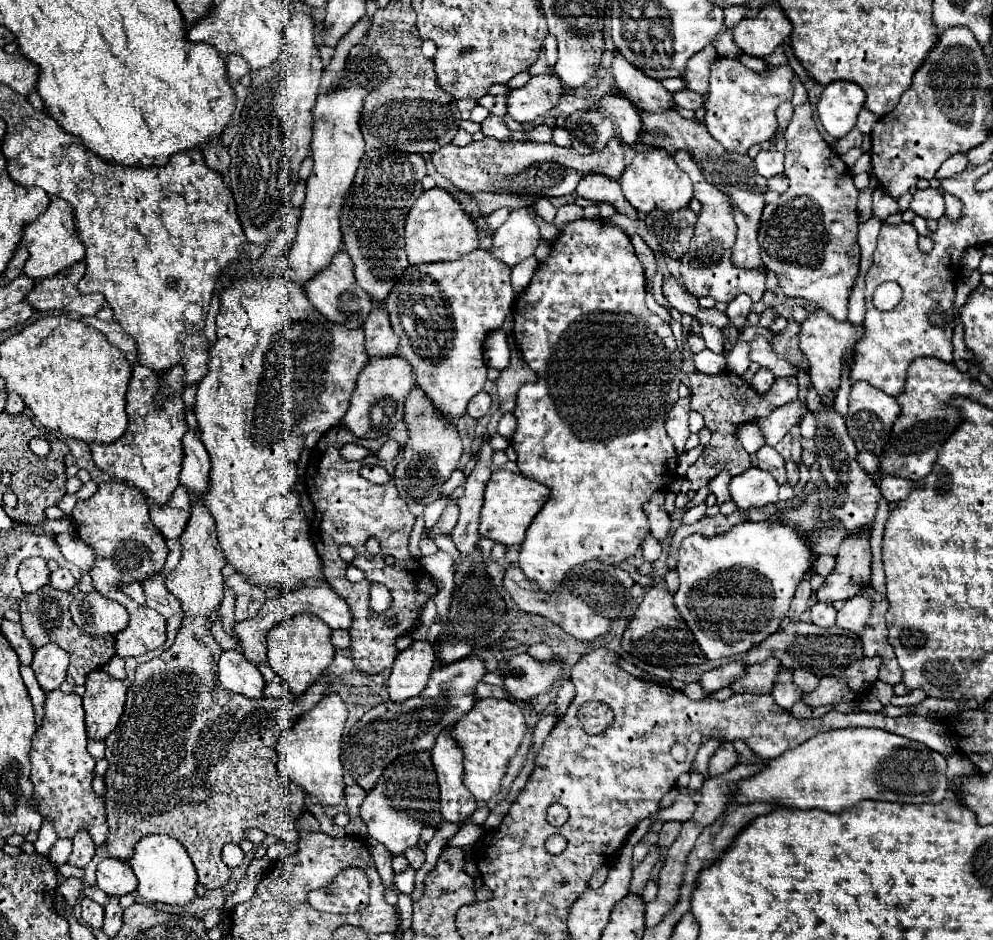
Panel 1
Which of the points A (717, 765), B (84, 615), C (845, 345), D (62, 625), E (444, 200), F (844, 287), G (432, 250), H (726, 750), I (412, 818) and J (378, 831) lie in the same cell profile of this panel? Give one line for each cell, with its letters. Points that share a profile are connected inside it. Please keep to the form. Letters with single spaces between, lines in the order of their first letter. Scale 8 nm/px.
A H
B
C
D
E G
F
I J

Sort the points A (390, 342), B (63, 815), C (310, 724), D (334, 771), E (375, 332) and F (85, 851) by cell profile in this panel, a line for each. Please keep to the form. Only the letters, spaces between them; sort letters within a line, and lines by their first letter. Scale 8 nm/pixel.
A E
B
C D
F

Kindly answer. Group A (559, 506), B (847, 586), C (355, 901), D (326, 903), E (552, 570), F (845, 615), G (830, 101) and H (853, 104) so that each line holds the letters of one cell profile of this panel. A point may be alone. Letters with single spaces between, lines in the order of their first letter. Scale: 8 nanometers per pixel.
A E
B
C D
F
G H

